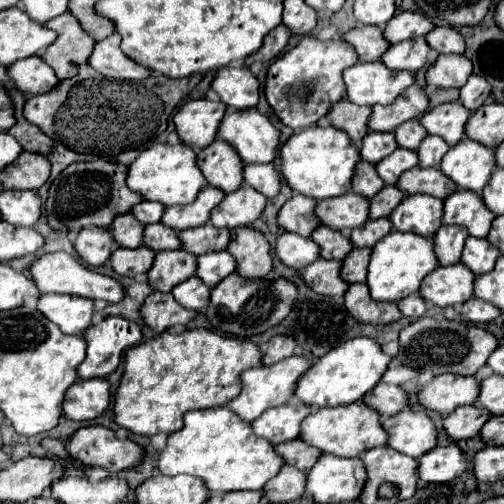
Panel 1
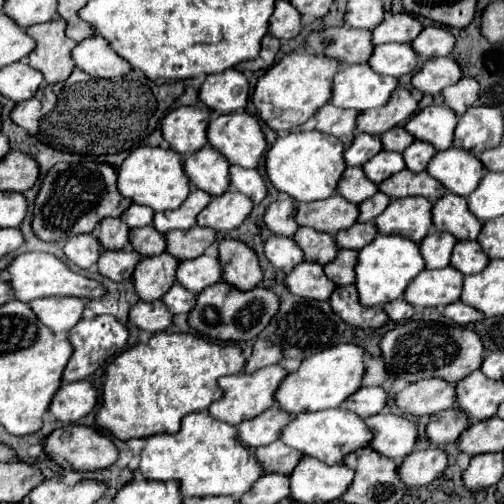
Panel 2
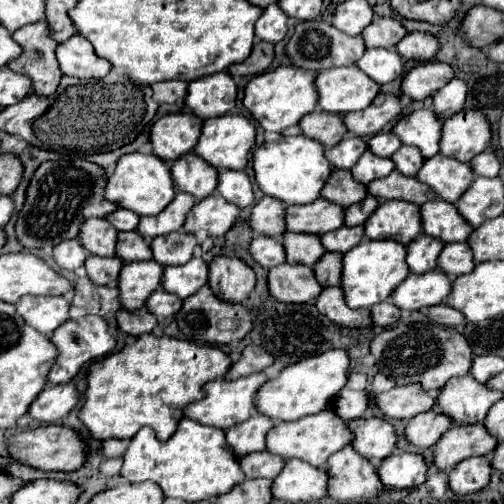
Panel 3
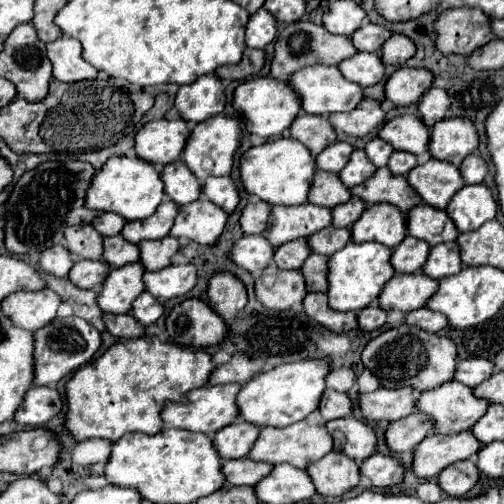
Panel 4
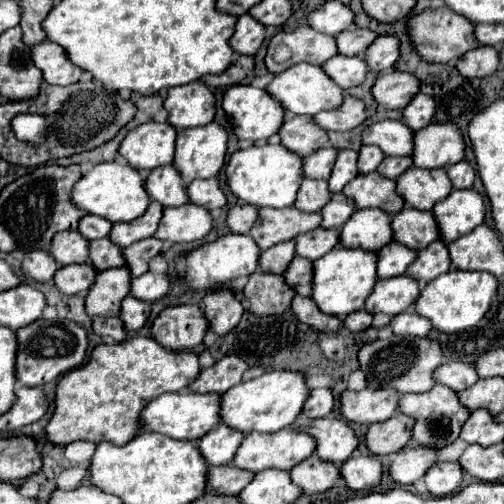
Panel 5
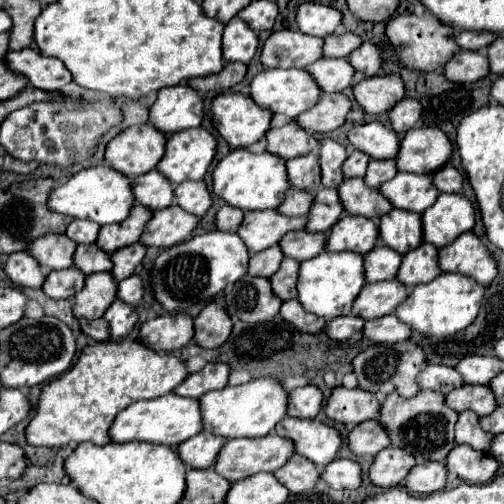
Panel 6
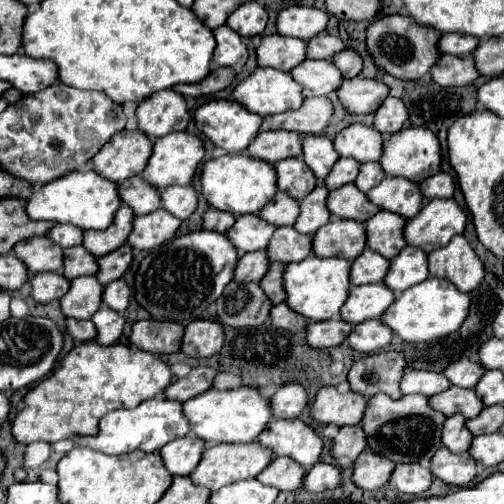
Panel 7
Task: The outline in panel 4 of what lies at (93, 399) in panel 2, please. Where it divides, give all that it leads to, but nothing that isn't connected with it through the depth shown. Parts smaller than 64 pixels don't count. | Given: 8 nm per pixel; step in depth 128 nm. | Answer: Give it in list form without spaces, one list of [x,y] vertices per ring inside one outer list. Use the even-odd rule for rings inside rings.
[[[34,386],[16,412],[16,422],[22,426],[42,426],[62,410],[62,396],[56,388]]]

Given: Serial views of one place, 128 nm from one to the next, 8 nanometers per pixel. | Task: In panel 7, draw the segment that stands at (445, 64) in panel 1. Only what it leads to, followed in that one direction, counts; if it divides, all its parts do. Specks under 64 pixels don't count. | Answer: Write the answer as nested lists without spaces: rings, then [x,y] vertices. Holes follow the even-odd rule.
[[[352,78],[344,80],[338,88],[338,98],[350,114],[370,114],[380,108],[388,96],[388,86],[380,80]]]

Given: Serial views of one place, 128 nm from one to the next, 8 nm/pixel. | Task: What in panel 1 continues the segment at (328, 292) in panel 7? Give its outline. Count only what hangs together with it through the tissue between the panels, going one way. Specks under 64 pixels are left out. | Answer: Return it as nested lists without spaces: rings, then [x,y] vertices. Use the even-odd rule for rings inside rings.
[[[392,232],[386,238],[382,238],[372,250],[370,268],[368,268],[370,294],[374,300],[382,300],[382,302],[398,302],[410,294],[418,294],[424,276],[428,276],[438,266],[440,262],[434,254],[432,238],[424,238],[414,232]]]

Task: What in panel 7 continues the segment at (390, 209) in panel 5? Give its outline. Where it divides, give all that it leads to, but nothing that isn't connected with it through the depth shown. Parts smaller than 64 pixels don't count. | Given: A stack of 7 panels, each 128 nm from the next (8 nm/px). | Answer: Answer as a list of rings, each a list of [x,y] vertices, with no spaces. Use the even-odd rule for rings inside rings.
[[[344,184],[332,190],[328,196],[328,210],[338,218],[350,218],[358,222],[366,222],[380,212],[380,208],[376,208],[366,194],[356,188],[356,184]]]

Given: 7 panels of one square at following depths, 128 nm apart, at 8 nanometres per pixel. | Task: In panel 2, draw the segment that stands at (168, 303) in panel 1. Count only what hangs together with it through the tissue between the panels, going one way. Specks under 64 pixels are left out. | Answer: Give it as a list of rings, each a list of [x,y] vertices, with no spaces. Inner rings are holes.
[[[162,300],[156,302],[138,302],[132,310],[130,310],[130,324],[148,330],[148,332],[164,332],[170,324],[172,324],[172,314],[168,312],[168,308],[164,306]]]

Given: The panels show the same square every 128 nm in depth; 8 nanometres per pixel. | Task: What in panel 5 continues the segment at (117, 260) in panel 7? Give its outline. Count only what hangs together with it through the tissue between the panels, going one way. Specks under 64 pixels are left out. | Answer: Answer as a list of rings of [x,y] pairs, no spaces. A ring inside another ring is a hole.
[[[146,238],[146,240],[140,240],[140,242],[124,248],[126,264],[128,264],[132,276],[142,276],[144,272],[148,272],[148,262],[162,252],[162,246],[164,246],[162,240]]]

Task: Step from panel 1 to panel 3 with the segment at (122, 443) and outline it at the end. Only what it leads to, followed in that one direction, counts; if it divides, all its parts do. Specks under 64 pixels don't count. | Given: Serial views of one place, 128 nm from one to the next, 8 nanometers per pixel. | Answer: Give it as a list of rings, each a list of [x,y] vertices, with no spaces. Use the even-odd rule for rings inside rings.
[[[50,424],[50,426],[40,426],[36,430],[28,430],[22,434],[12,436],[12,444],[8,446],[10,454],[14,460],[28,464],[32,468],[40,470],[62,470],[62,472],[74,472],[78,470],[88,456],[88,444],[86,440],[72,428],[62,426],[62,424]]]

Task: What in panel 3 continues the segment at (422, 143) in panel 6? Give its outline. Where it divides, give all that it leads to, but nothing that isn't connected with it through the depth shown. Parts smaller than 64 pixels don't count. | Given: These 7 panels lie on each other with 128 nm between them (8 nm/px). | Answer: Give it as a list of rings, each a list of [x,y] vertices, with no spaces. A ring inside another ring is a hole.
[[[462,110],[444,122],[440,154],[470,162],[490,144],[490,140],[492,130],[486,116],[476,110]]]

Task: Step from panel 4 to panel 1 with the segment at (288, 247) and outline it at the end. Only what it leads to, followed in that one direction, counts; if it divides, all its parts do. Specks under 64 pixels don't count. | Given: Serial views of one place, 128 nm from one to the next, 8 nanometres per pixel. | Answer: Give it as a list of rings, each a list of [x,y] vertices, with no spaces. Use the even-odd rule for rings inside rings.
[[[318,226],[312,236],[310,236],[316,244],[320,244],[322,252],[320,256],[326,260],[344,260],[344,256],[348,256],[348,252],[354,248],[354,244],[350,242],[350,238],[346,238],[342,232],[332,230],[328,226]]]

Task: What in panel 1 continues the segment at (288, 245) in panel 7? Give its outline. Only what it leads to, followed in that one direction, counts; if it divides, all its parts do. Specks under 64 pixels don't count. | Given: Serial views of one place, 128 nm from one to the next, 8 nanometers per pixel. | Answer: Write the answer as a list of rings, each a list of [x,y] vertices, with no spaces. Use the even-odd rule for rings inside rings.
[[[380,218],[380,220],[368,220],[364,226],[354,228],[350,232],[350,240],[356,248],[366,248],[372,244],[376,244],[378,240],[382,240],[384,236],[388,236],[392,232],[392,222],[388,218]]]

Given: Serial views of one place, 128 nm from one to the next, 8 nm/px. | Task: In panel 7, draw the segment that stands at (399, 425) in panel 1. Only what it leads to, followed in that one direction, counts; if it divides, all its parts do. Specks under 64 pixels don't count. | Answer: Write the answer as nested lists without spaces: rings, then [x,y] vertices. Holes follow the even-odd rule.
[[[300,418],[272,422],[260,434],[258,442],[270,446],[276,452],[276,456],[290,456],[306,470],[310,470],[318,462],[324,450],[324,440],[310,424],[306,424]]]

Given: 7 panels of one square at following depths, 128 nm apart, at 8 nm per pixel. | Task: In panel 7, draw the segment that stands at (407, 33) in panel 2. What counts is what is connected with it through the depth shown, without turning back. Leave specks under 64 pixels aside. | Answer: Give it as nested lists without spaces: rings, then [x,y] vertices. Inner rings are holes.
[[[328,32],[308,40],[308,58],[332,58],[336,52],[346,50],[346,44]]]

